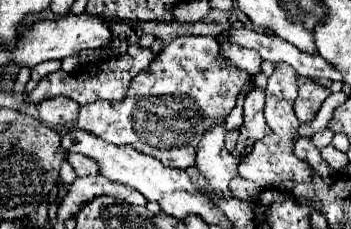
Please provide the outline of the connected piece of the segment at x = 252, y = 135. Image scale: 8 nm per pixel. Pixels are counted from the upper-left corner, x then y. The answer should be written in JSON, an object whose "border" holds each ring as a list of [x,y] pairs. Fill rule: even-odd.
{"border":[[[252,88],[244,100],[244,124],[240,126],[240,138],[232,156],[242,160],[252,150],[252,146],[270,132],[272,130],[268,130],[264,120],[264,90]]]}

